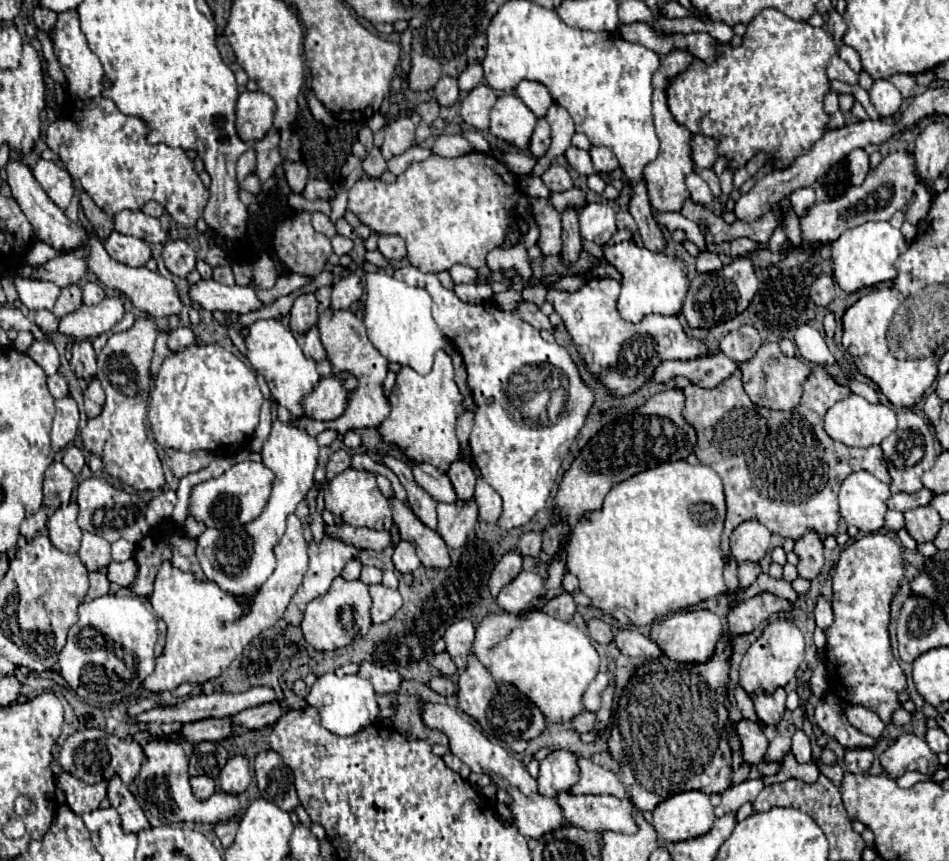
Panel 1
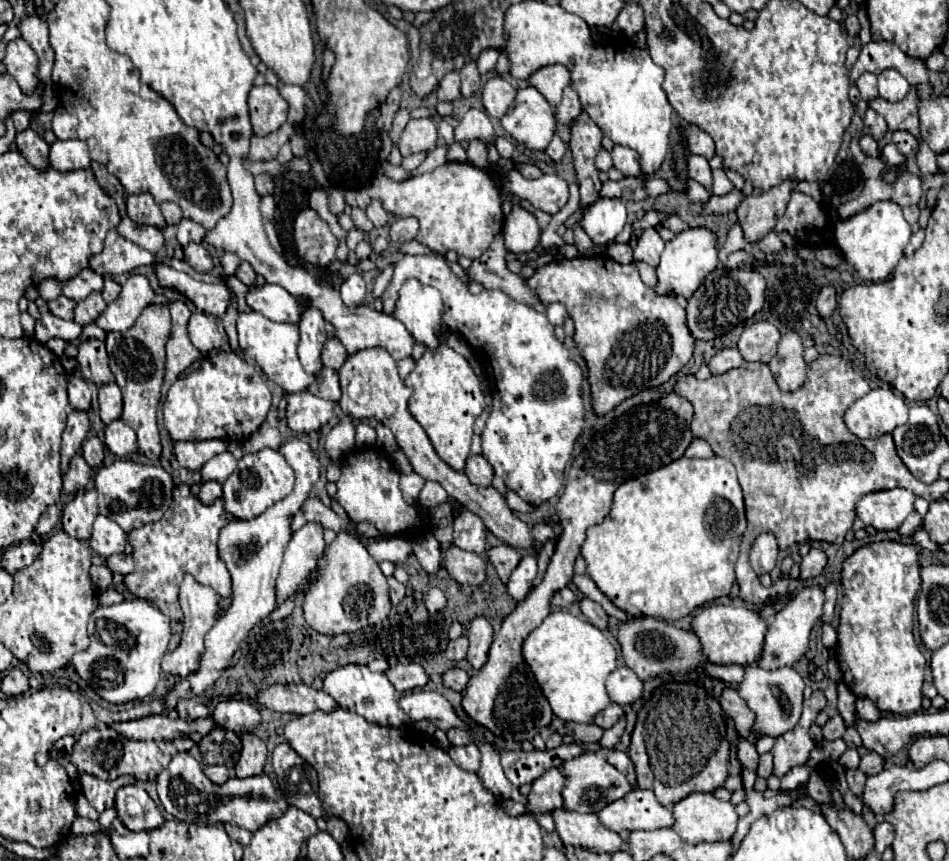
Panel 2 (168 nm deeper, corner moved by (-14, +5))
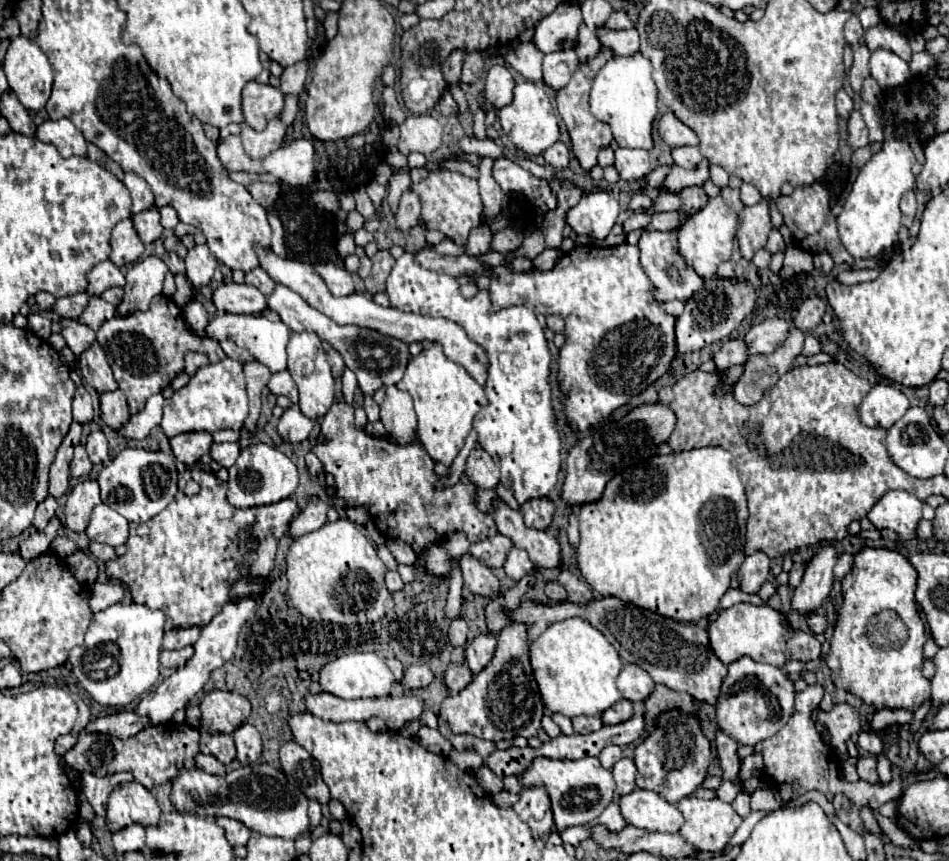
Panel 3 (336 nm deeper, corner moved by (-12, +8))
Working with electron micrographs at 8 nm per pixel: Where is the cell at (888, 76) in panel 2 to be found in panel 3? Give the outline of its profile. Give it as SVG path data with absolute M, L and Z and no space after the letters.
M878 49L870 57L870 75L878 81L880 89L890 91L896 87L902 87L910 81L910 69L908 63L896 57L894 53L888 53L884 49Z

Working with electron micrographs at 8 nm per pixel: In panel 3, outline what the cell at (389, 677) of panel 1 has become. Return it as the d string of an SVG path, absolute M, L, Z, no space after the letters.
M410 665L404 669L404 677L400 683L406 689L420 689L420 687L428 687L432 679L434 675L426 665Z

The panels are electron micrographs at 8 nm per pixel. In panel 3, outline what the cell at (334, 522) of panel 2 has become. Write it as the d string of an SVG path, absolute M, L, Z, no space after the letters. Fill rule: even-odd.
M192 469L182 471L178 475L178 493L174 501L156 517L144 523L130 523L130 537L128 537L128 551L118 557L116 561L106 563L106 575L110 579L118 579L128 585L132 599L136 603L148 605L150 609L160 609L166 613L168 621L166 629L174 627L204 627L212 621L212 617L230 601L230 585L236 577L254 575L254 577L268 577L274 567L274 557L280 539L288 533L292 519L300 513L296 499L288 497L272 505L262 505L250 509L232 509L226 501L226 483L222 483L214 473ZM194 479L200 485L200 493L186 495L184 487L186 481Z

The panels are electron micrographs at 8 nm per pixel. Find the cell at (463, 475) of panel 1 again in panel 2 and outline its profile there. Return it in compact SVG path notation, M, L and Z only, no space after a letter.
M470 456L466 460L464 474L470 478L472 484L478 484L478 486L490 486L494 478L492 464L484 456Z

